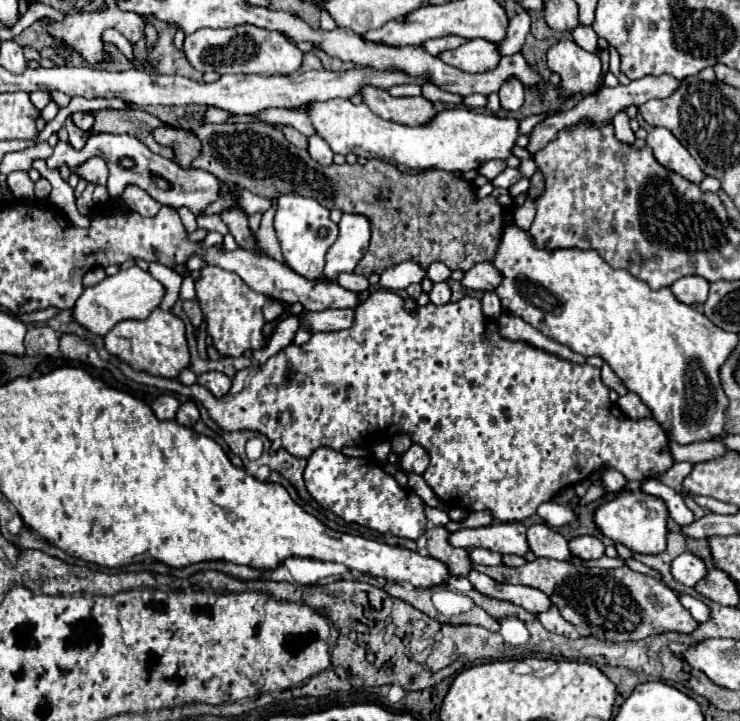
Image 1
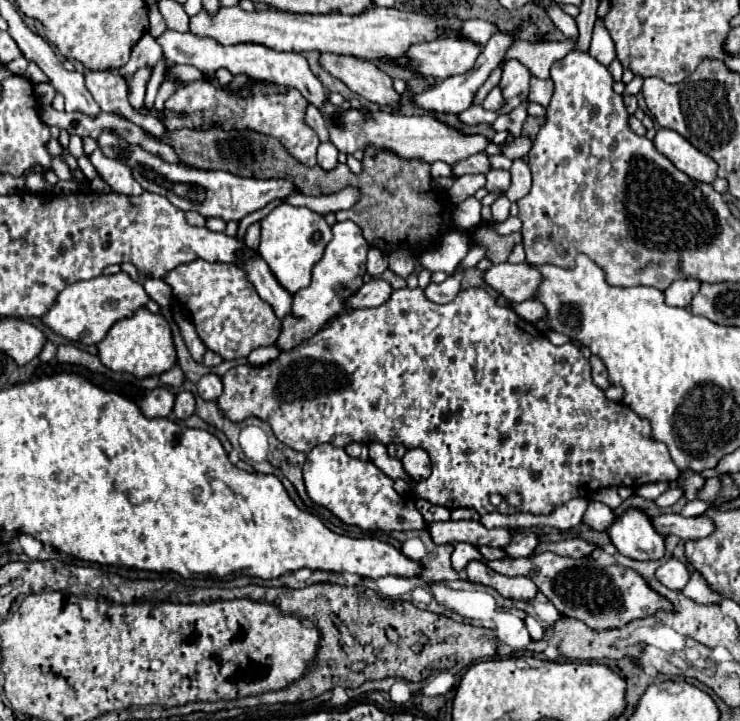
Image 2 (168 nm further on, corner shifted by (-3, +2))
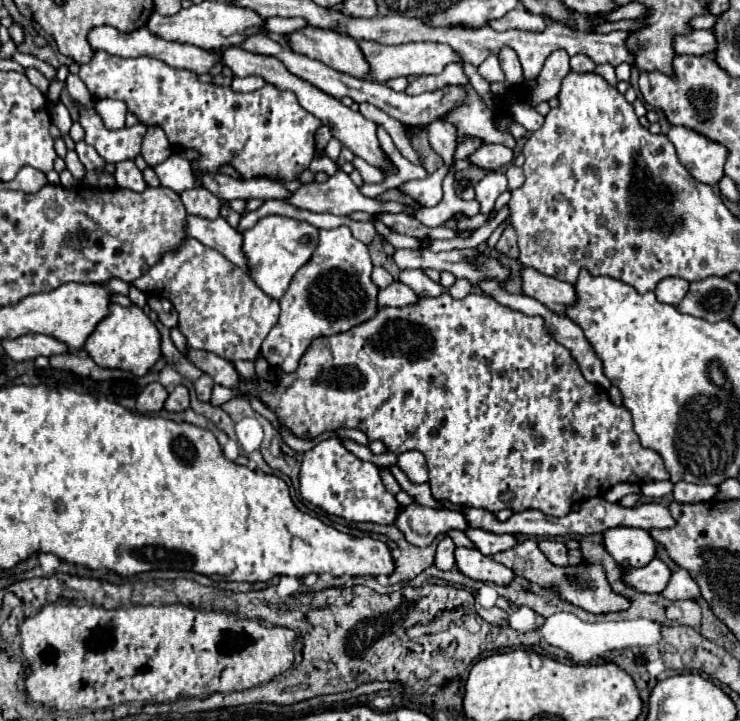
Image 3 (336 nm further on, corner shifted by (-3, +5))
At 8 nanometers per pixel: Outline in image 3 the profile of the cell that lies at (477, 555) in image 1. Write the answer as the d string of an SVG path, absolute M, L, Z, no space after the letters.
M444 536L444 540L438 544L438 552L436 552L436 566L440 570L452 570L454 568L454 564L456 564L454 550L456 550L456 544L452 542L452 538Z

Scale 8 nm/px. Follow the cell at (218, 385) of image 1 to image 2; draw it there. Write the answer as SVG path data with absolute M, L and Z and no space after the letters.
M208 373L198 381L198 395L204 401L216 401L220 397L220 393L222 393L222 381L218 375Z

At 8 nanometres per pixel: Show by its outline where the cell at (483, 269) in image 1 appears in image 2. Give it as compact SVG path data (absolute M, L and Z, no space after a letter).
M498 263L492 269L486 271L484 281L494 287L500 295L504 295L508 301L522 303L536 297L536 289L540 287L542 273L528 263Z

